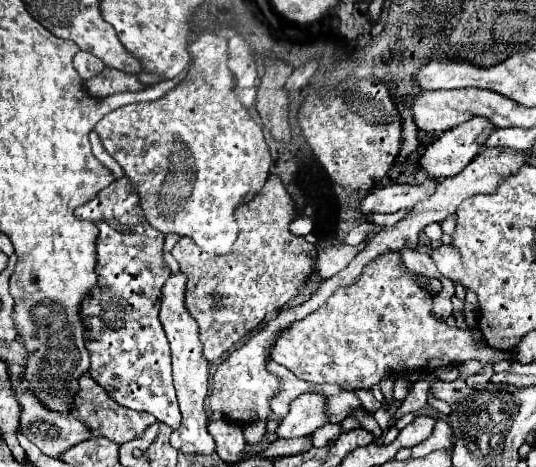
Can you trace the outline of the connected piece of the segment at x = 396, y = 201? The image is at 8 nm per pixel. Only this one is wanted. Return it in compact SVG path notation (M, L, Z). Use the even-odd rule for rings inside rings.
M426 178L426 182L420 186L394 184L394 186L376 188L360 200L356 212L360 212L362 216L368 216L368 214L378 214L378 212L390 214L398 210L410 210L418 200L428 198L434 192L436 184L438 184L436 180Z

